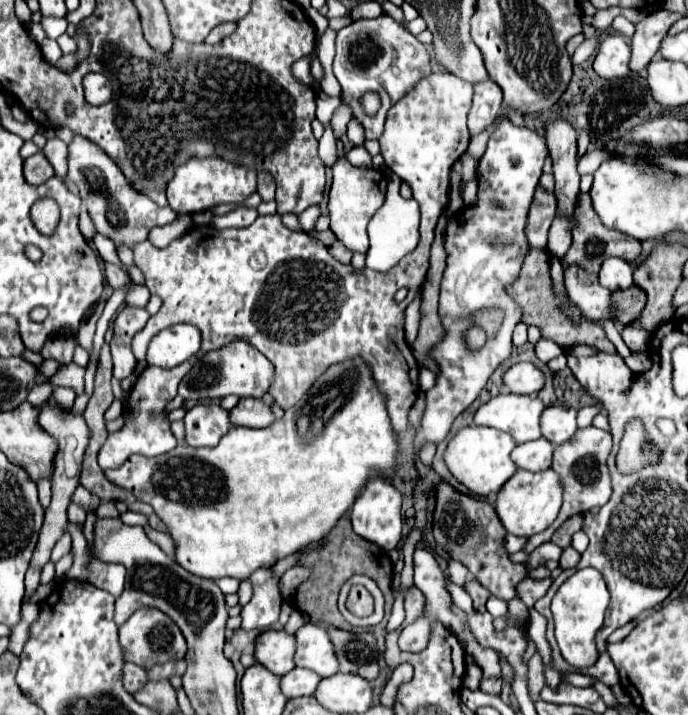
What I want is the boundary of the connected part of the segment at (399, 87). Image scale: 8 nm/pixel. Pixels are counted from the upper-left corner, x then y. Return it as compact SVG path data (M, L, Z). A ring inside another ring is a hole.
M382 15L378 19L358 19L338 31L334 75L342 85L344 99L348 101L354 117L358 117L366 131L366 139L378 139L384 131L386 111L400 97L404 97L422 77L430 75L430 57L426 47L392 17ZM366 93L380 95L382 105L374 115L368 115L360 103Z

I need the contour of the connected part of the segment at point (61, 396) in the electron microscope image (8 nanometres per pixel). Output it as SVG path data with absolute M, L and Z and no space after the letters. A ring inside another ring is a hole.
M60 387L54 391L54 401L58 401L58 405L62 405L62 409L70 409L74 403L74 397L76 397L76 393L68 387Z

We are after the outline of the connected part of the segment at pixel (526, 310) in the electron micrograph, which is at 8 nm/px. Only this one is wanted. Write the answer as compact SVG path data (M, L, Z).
M530 249L522 271L518 275L518 279L508 287L508 295L522 307L522 323L526 323L528 327L534 325L540 329L544 339L554 341L556 345L560 345L562 349L570 347L570 345L590 345L596 347L602 353L616 353L616 347L606 339L604 331L600 327L596 327L592 321L582 319L582 323L578 327L570 325L566 321L566 317L562 315L560 307L558 307L558 299L552 293L552 281L550 281L550 255L548 251L538 251L538 249Z

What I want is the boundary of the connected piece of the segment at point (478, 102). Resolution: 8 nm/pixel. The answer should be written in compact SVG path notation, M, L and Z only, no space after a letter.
M484 81L474 85L474 99L468 113L468 129L470 135L478 135L486 125L490 125L498 113L502 103L502 89L494 81Z

